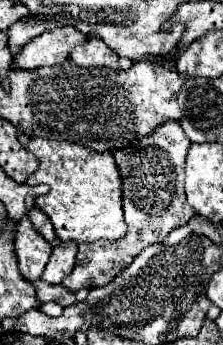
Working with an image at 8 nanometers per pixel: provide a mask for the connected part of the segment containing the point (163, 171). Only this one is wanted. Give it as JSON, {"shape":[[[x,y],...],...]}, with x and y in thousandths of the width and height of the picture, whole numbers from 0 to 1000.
{"shape":[[[749,351],[605,420],[507,443],[552,513],[552,606],[578,670],[534,699],[444,693],[426,704],[354,704],[336,780],[283,814],[291,838],[336,849],[372,832],[417,838],[480,826],[543,780],[587,768],[650,716],[722,704],[785,658],[830,652],[874,623],[874,612],[839,594],[821,554],[821,478],[848,420],[857,409],[830,397],[812,362]]]}

